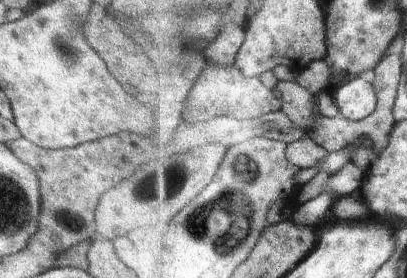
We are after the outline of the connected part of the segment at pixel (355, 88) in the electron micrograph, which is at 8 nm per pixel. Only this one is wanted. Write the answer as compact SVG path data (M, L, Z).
M363 77L355 78L334 90L333 93L339 113L355 121L361 121L373 115L380 102L375 84L366 81Z

